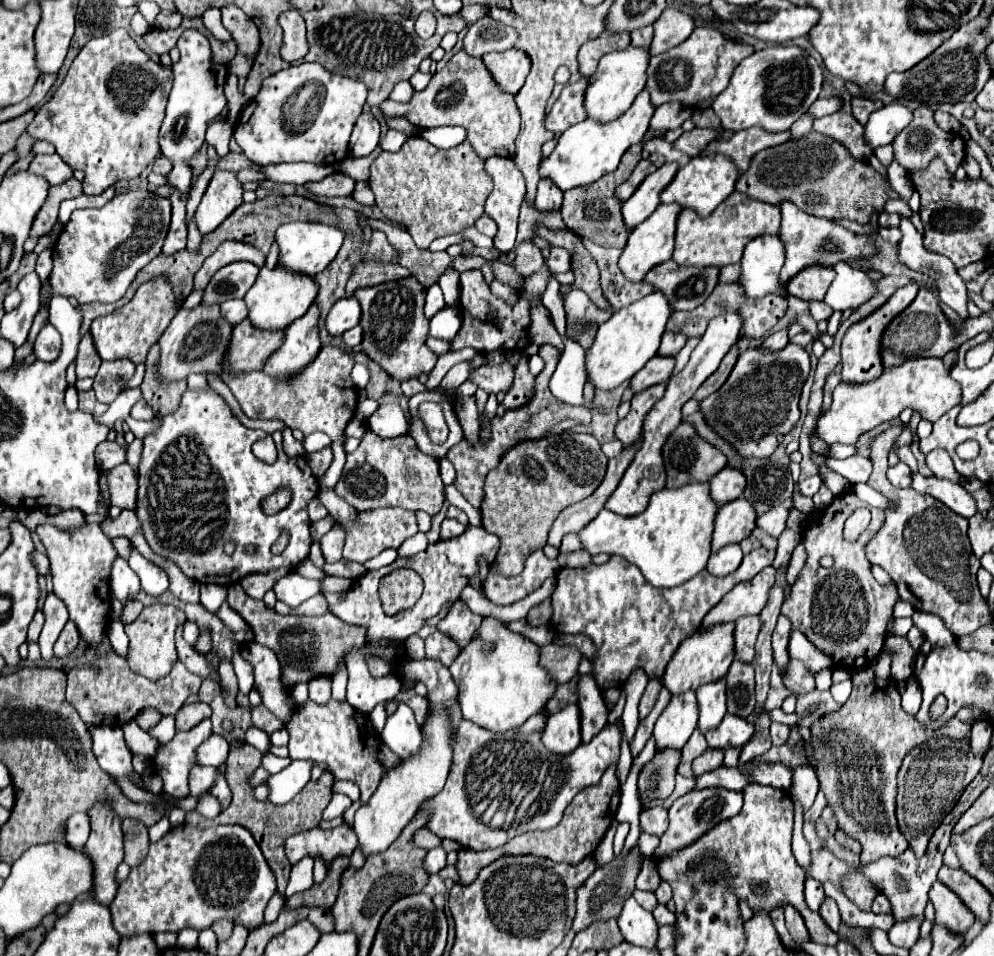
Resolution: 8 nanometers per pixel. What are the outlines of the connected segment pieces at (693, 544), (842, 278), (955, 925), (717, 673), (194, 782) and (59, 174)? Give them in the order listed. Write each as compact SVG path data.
M690 483L678 489L662 489L650 497L648 509L624 519L606 507L578 531L582 547L590 555L614 553L636 565L644 579L658 589L682 585L706 567L710 537L718 505L712 501L708 483Z
M836 263L836 279L832 281L824 301L838 311L856 309L864 301L868 301L874 293L874 281L868 279L860 269L848 263Z
M936 881L930 887L928 895L930 895L930 903L936 909L936 923L938 925L946 927L954 935L964 935L970 929L970 925L974 923L974 915L954 895L954 891L950 891L944 883Z
M720 623L714 627L708 627L704 631L696 631L692 637L684 639L684 643L678 647L676 655L670 659L664 675L662 675L662 685L672 693L680 695L684 691L696 691L696 687L720 681L732 659L734 659L734 639L732 639L734 623Z
M194 767L190 771L190 795L202 795L208 791L218 777L218 767Z
M56 153L54 155L36 155L28 171L44 177L50 185L60 185L72 177L72 167L68 167L68 163L64 163Z

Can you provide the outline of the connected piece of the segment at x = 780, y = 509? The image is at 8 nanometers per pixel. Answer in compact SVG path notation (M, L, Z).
M788 499L788 501L784 501L782 505L778 505L778 507L774 507L774 509L770 509L768 513L764 513L762 515L762 519L758 517L758 521L756 521L756 525L760 527L762 525L762 529L768 533L768 535L772 535L772 537L780 537L782 535L782 531L786 529L786 517L788 517L788 511L790 511L790 507L792 507L792 499Z

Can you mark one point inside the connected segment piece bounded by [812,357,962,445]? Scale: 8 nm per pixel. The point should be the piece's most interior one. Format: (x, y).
(923, 384)

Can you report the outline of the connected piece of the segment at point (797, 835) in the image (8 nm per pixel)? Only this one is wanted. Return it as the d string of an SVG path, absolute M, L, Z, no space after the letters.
M794 803L794 843L792 843L792 849L794 849L794 855L796 855L796 861L800 863L800 867L804 867L806 863L810 863L810 857L808 857L808 843L802 835L802 809Z

